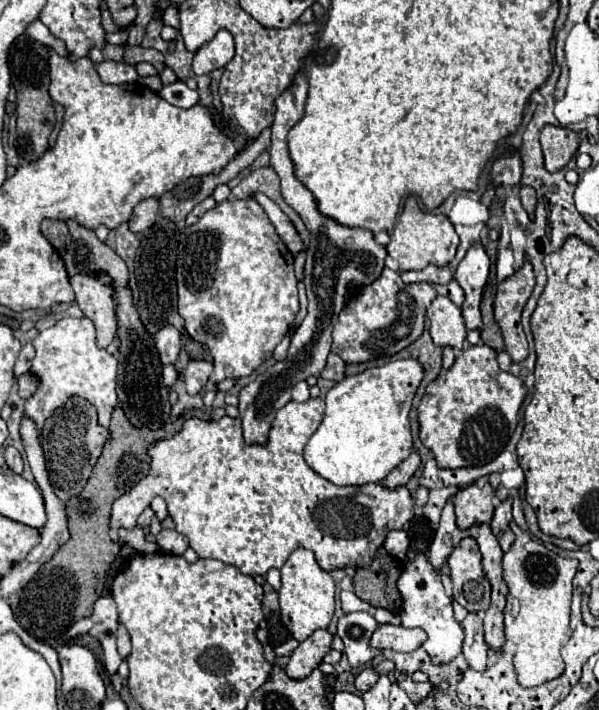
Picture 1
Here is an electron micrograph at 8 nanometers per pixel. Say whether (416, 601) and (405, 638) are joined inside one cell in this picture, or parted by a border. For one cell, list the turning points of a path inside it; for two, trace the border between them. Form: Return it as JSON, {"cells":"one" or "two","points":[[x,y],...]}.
{"cells":"two","points":[[401,624],[403,625],[403,627],[423,629],[423,631],[428,635],[428,639],[423,643],[423,646]]}

